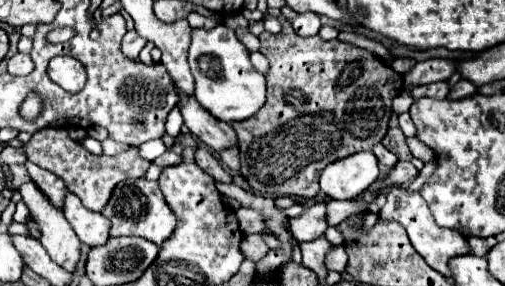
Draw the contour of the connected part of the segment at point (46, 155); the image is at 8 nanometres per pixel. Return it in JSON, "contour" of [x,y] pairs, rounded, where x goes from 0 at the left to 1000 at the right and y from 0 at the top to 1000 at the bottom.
{"contour":[[[97,444],[97,451],[73,458],[42,521],[50,528],[50,542],[61,570],[117,612],[129,633],[133,661],[141,675],[149,675],[164,703],[164,717],[180,738],[200,738],[208,724],[208,710],[220,689],[224,654],[236,633],[283,619],[287,598],[299,577],[291,556],[283,556],[275,542],[271,514],[255,514],[251,528],[244,528],[236,542],[224,542],[224,549],[184,542],[156,493],[145,493],[129,444]]]}

